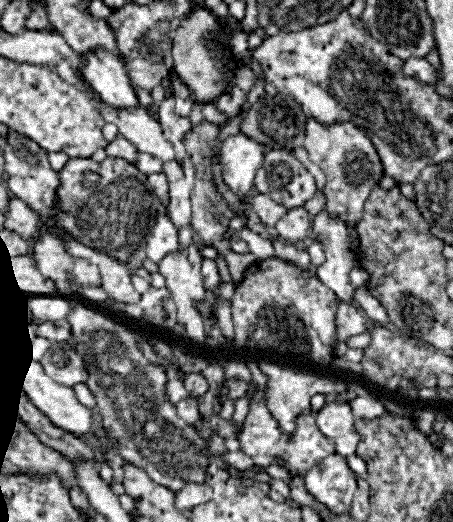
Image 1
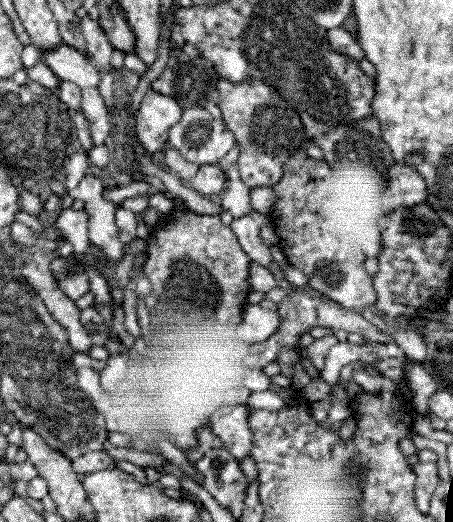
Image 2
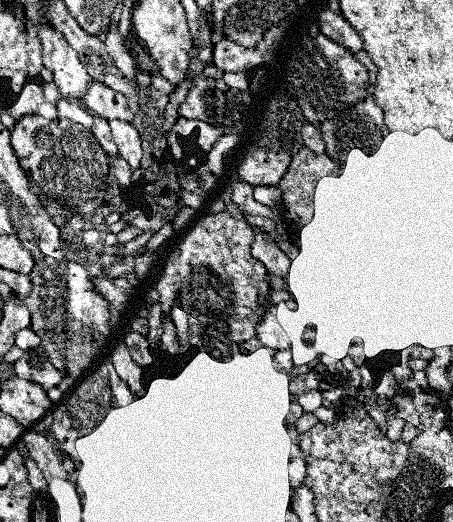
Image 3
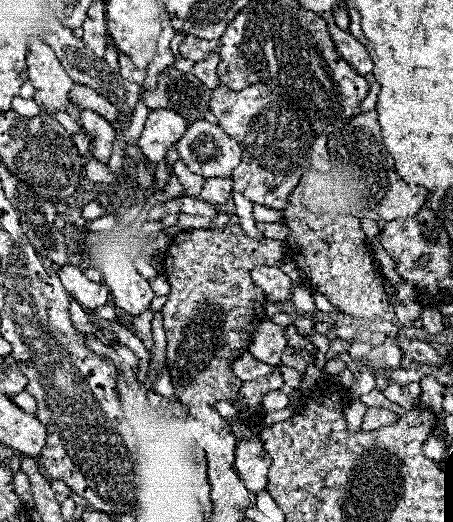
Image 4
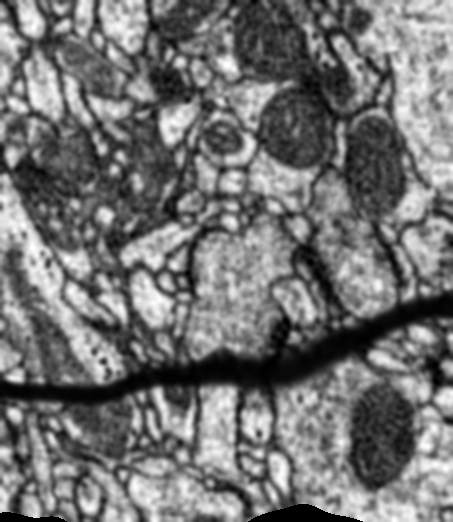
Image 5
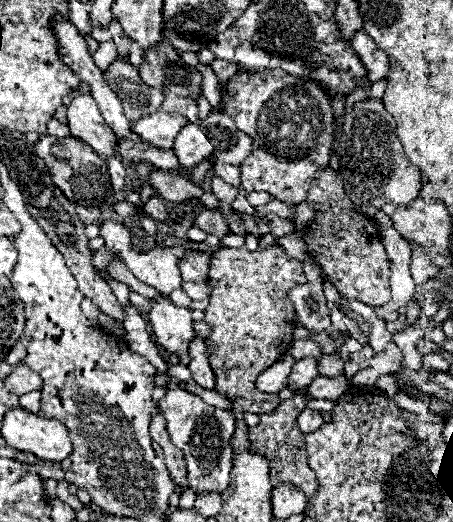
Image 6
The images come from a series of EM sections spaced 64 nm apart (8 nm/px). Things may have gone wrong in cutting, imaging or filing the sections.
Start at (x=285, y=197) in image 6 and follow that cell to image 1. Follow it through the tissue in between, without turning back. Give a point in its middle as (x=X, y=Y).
(x=352, y=168)

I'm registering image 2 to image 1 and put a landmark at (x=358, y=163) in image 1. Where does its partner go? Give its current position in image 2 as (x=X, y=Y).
(x=275, y=127)

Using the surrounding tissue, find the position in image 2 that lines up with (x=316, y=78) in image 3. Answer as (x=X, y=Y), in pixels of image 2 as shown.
(x=321, y=89)

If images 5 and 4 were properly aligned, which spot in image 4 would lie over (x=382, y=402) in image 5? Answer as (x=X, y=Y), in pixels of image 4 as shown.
(x=373, y=453)

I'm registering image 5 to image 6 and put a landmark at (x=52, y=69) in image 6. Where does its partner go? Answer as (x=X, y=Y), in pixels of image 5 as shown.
(x=9, y=41)

